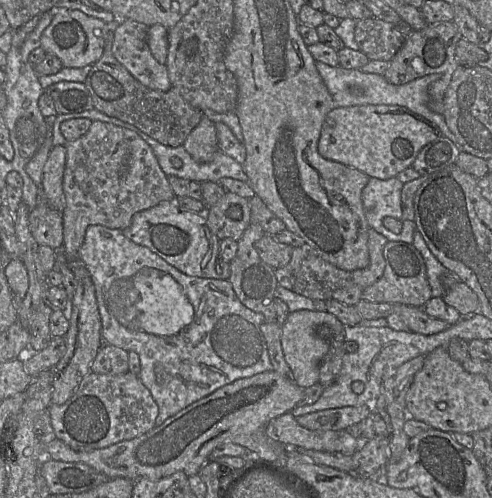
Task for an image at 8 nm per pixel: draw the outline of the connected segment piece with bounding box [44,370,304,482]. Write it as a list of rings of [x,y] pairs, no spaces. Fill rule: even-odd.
[[[270,370],[222,386],[167,418],[161,425],[155,426],[136,438],[93,450],[78,450],[56,438],[44,445],[44,455],[56,461],[82,462],[102,472],[110,479],[121,477],[134,482],[140,478],[160,480],[178,471],[184,472],[187,476],[196,475],[209,461],[208,457],[212,450],[223,443],[241,445],[255,453],[257,456],[255,458],[285,464],[288,457],[287,447],[281,442],[269,438],[264,432],[264,427],[271,420],[290,412],[301,404],[303,392],[304,389],[299,387],[291,377]]]

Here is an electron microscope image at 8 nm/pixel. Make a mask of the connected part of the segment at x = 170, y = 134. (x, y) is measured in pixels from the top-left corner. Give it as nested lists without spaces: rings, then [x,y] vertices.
[[[109,30],[103,55],[92,65],[84,81],[94,109],[134,125],[162,145],[170,147],[183,145],[188,135],[200,123],[204,116],[203,112],[187,103],[173,87],[162,92],[149,89],[136,80],[112,52],[113,32]]]

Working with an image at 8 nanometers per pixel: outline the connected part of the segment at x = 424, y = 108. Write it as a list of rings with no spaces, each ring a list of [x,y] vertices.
[[[315,61],[315,65],[333,99],[335,108],[367,104],[399,105],[435,124],[439,134],[456,144],[456,137],[448,128],[444,115],[433,111],[428,105],[428,88],[432,82],[440,77],[439,74],[429,74],[406,84],[395,85],[388,82],[382,74],[366,73],[361,69],[347,69],[340,65],[330,66],[319,61]]]

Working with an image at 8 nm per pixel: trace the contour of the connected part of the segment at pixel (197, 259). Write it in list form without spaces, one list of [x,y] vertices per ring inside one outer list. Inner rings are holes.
[[[174,200],[164,201],[152,208],[136,213],[131,224],[122,230],[136,244],[157,254],[180,272],[194,277],[227,280],[230,264],[221,260],[219,239],[207,226],[204,214],[181,211]]]

